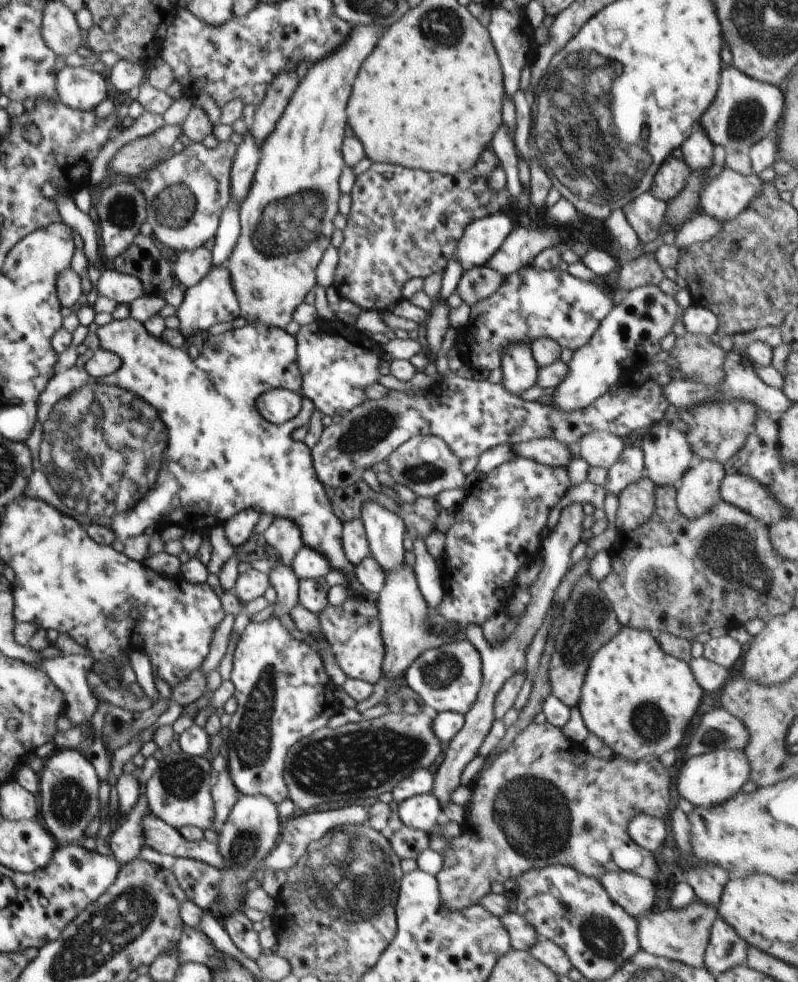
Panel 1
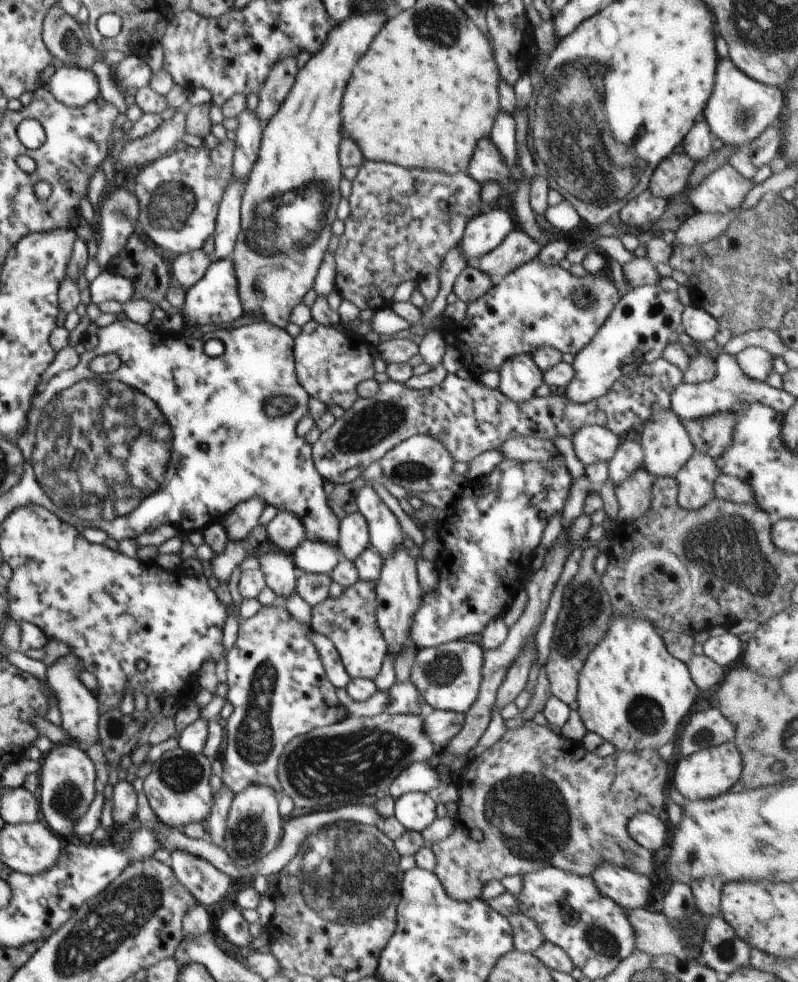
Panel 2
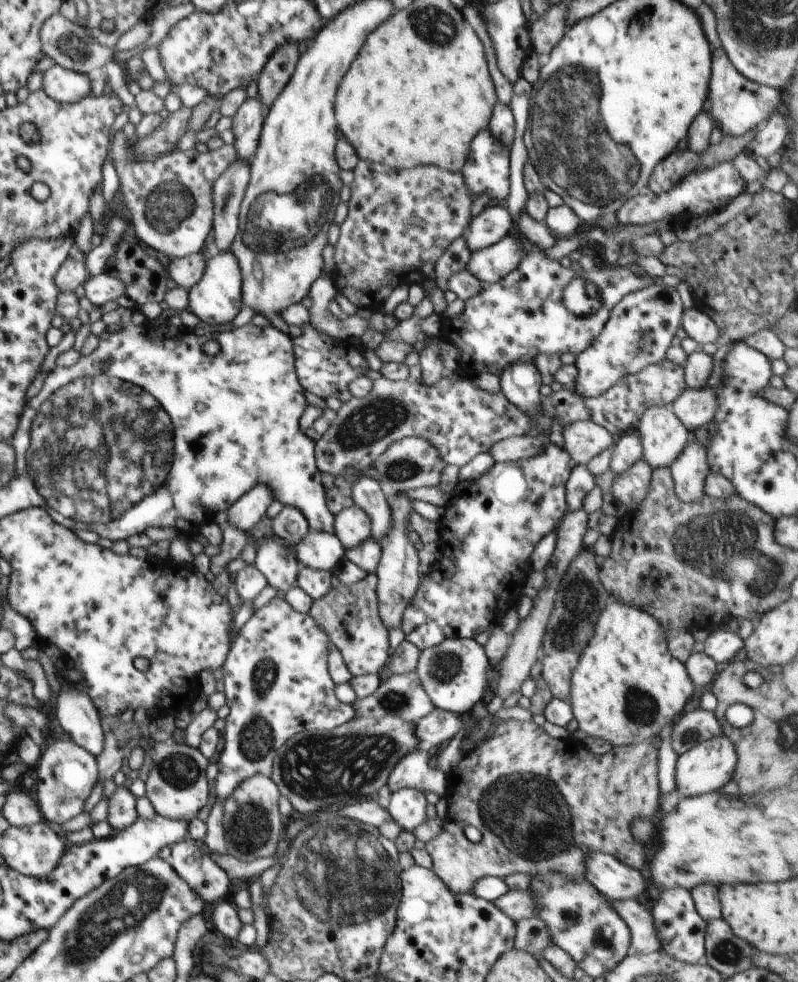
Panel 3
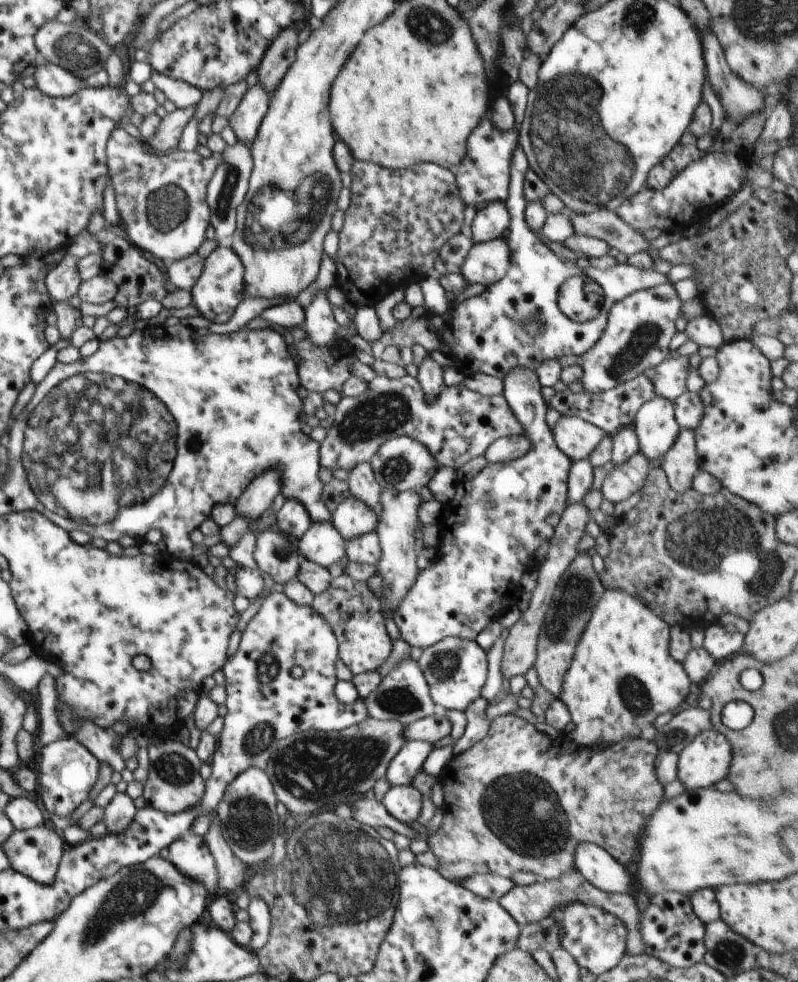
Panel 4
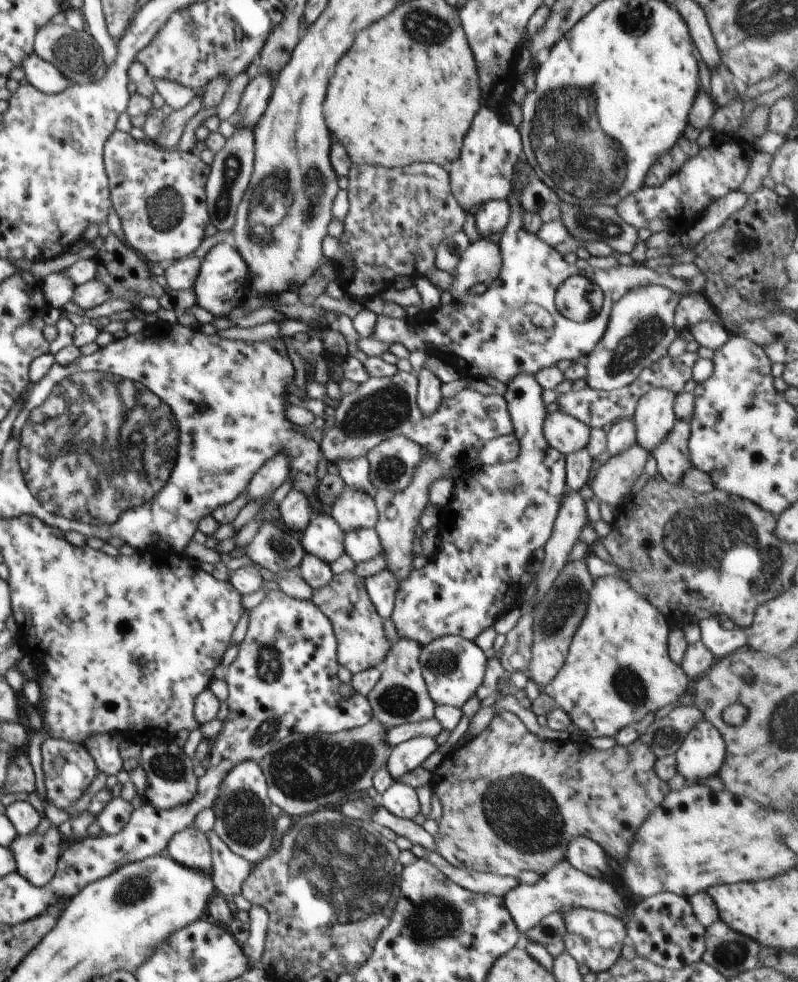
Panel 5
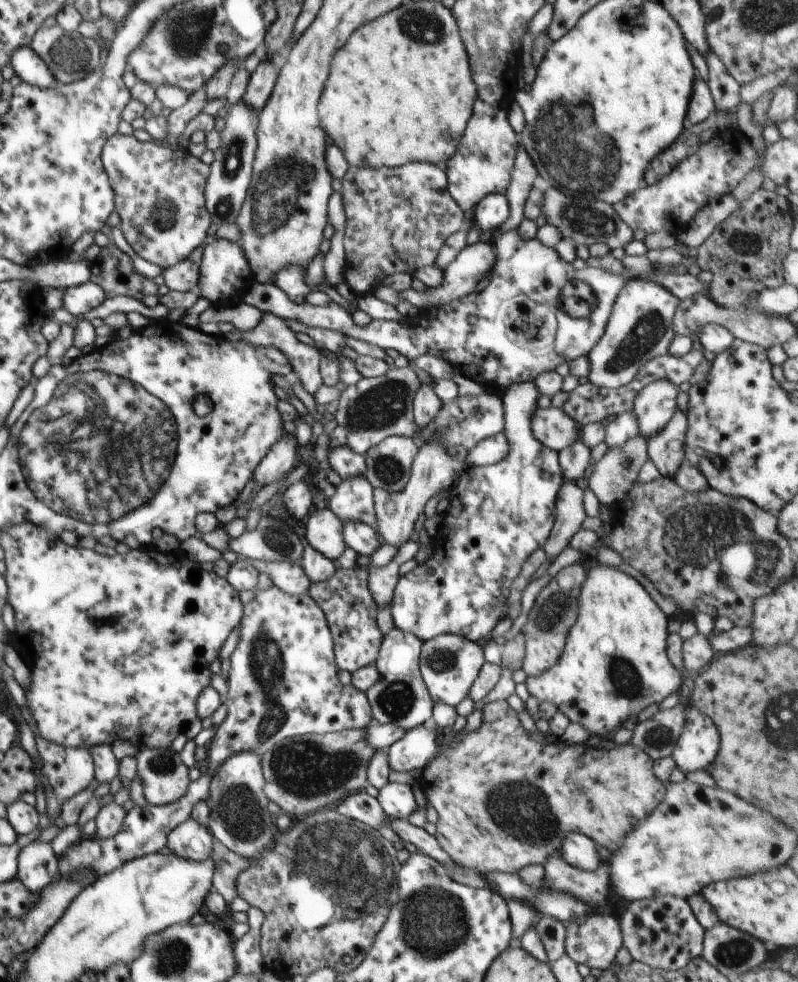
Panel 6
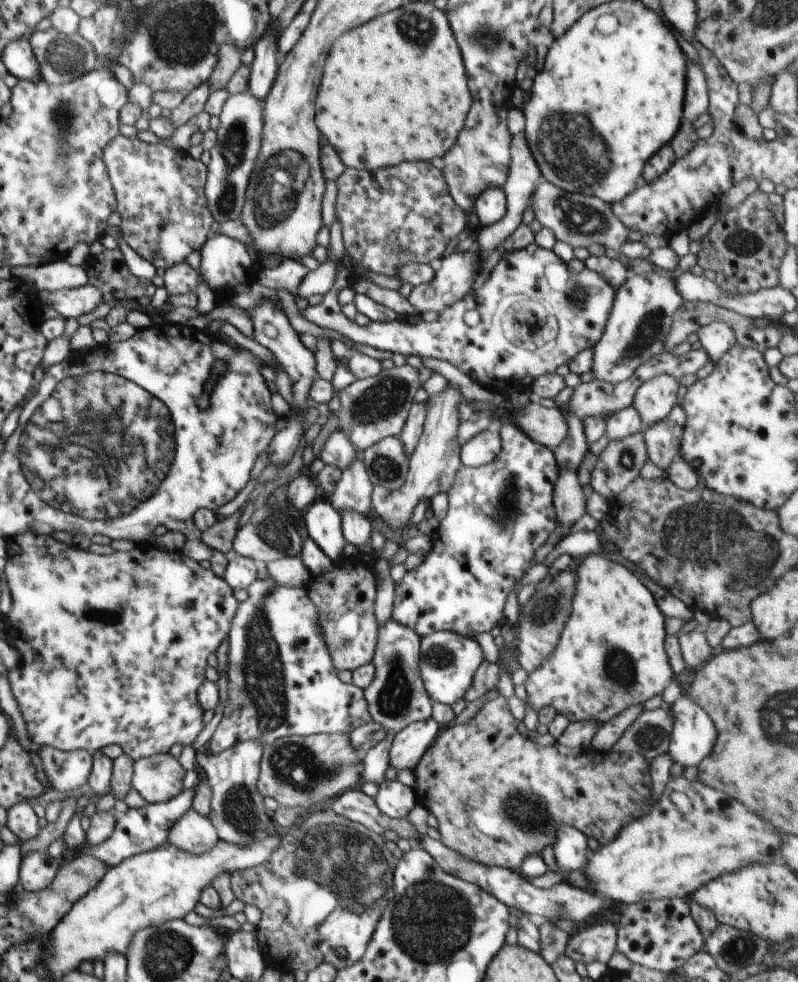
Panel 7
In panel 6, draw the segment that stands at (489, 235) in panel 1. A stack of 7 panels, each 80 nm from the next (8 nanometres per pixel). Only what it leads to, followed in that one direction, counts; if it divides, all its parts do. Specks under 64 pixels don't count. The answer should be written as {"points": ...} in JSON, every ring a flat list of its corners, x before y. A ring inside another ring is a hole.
{"points":[[505,195,485,197,471,213,472,220,483,235,500,229,510,217,510,208]]}

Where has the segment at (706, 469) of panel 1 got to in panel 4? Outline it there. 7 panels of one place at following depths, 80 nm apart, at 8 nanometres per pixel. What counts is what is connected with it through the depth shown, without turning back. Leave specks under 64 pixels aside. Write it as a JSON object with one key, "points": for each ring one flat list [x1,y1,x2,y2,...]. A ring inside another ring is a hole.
{"points":[[680,428,676,442,664,454,660,466,666,474,668,484,678,494,692,489,692,476,702,468,699,459,695,432,688,428]]}

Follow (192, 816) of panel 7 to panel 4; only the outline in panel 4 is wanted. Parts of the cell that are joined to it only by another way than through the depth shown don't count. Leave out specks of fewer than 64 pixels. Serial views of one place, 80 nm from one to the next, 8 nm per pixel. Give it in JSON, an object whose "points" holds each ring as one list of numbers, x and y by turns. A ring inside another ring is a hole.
{"points":[[186,832,168,846,169,860,190,880,204,884,211,898,221,893,218,888,218,870,215,860,202,836]]}

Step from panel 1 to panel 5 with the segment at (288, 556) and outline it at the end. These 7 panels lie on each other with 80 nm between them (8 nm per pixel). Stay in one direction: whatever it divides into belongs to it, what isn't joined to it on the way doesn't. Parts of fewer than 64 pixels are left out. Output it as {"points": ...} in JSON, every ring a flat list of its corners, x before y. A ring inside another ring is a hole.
{"points":[[292,488,288,495,279,504,280,525,283,525,290,532,302,532,308,526,314,511,310,505,310,500,306,498,304,492]]}

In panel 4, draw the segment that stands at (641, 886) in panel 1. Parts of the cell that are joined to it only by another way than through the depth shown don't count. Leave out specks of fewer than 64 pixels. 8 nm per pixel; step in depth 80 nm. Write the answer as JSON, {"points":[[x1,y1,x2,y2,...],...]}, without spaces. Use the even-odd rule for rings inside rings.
{"points":[[595,843,577,844,574,852,574,868,592,886,604,892,627,894,632,888,632,876,628,867,616,862,604,848]]}

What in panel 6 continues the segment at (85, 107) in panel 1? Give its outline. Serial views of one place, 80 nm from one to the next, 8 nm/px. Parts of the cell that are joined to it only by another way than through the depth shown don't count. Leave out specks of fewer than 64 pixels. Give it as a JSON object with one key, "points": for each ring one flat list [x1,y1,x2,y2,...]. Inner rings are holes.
{"points":[[20,46,14,50,10,65,14,68,16,76,27,84,38,86,38,88,58,85,48,66,28,46]]}

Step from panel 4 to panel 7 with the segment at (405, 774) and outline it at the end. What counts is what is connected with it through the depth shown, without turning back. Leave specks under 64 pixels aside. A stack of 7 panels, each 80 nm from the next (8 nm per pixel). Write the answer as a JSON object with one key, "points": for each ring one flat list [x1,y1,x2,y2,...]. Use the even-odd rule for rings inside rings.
{"points":[[432,716,426,720,408,724,394,736,389,752,389,764,396,771,410,770,413,772,441,729]]}

